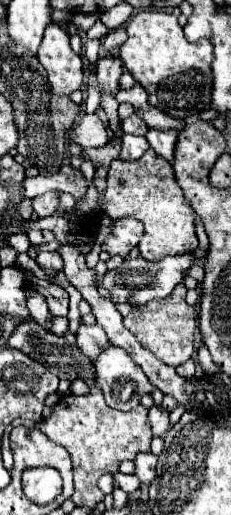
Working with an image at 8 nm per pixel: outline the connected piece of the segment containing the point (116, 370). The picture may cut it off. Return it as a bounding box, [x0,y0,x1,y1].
[94,343,154,411]

